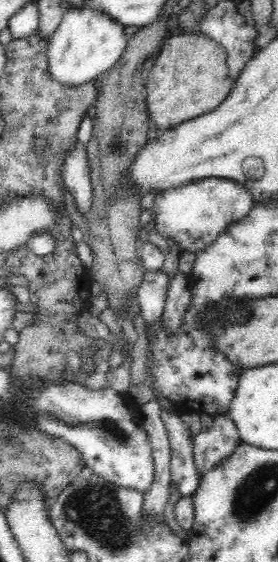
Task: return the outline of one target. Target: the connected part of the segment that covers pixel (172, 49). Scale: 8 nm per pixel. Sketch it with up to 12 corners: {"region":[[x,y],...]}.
{"region":[[164,39],[145,78],[160,132],[212,111],[235,86],[225,49]]}

